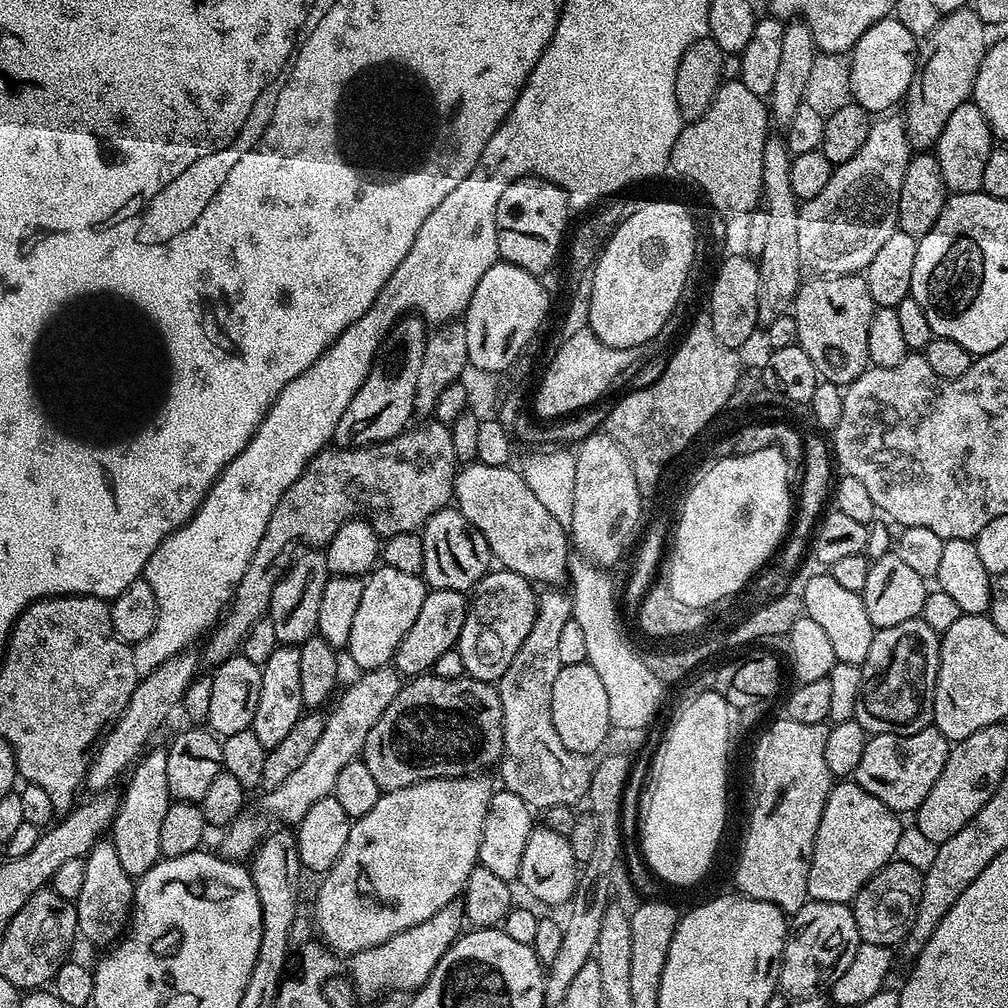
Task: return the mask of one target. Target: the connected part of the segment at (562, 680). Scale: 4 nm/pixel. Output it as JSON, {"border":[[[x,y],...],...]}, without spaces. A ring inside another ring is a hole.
{"border":[[[588,663],[563,666],[554,681],[553,698],[550,701],[553,710],[554,727],[562,738],[566,749],[591,757],[608,740],[612,728],[610,722],[610,702],[606,702],[606,690],[594,666]]]}

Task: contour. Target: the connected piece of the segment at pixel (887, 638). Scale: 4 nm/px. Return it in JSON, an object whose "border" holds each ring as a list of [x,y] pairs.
{"border":[[[919,618],[907,620],[898,626],[877,628],[870,642],[870,654],[866,654],[860,673],[862,686],[860,700],[856,704],[856,719],[870,734],[902,734],[909,736],[932,724],[934,690],[940,665],[940,636]]]}

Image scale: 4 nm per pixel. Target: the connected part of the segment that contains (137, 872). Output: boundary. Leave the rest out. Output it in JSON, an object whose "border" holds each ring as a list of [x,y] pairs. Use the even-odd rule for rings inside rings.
{"border":[[[155,746],[149,747],[141,755],[127,777],[128,785],[122,788],[122,799],[110,829],[112,845],[114,850],[118,850],[118,862],[121,863],[122,870],[126,870],[126,874],[133,878],[144,876],[146,870],[150,870],[162,859],[158,838],[162,822],[166,819],[166,810],[173,802],[170,784],[166,782],[167,757],[167,751],[163,747]]]}

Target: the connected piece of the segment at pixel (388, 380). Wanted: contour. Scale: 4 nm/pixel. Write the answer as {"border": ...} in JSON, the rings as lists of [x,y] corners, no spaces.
{"border":[[[408,314],[397,320],[396,327],[388,333],[385,340],[380,343],[380,351],[376,354],[376,363],[368,372],[366,382],[350,398],[350,406],[338,418],[335,443],[341,448],[366,448],[369,444],[380,444],[384,440],[392,440],[409,427],[408,419],[416,412],[416,391],[418,390],[418,370],[422,367],[422,354],[428,341],[430,332],[425,321],[419,315]]]}

